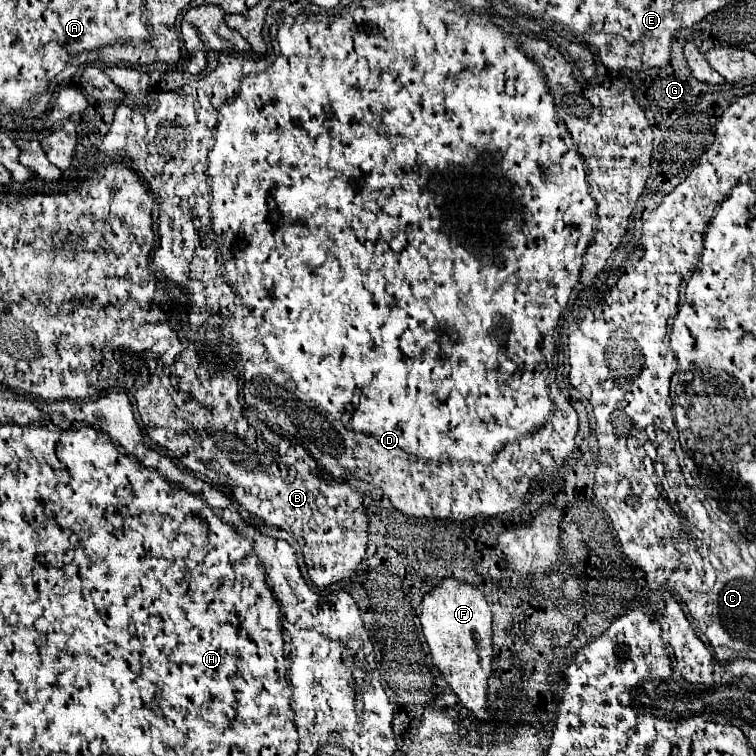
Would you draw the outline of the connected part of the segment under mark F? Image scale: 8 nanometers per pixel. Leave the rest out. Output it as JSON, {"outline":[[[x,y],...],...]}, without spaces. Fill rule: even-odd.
{"outline":[[[445,579],[423,597],[421,627],[433,665],[445,677],[461,705],[469,705],[479,721],[487,721],[487,679],[493,673],[493,629],[491,609],[483,593],[457,579]]]}

